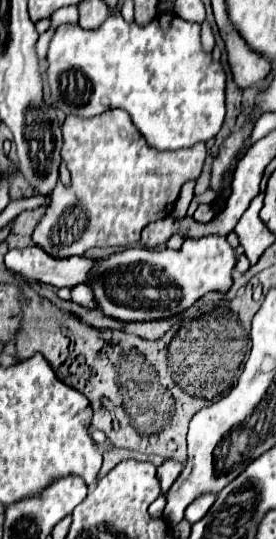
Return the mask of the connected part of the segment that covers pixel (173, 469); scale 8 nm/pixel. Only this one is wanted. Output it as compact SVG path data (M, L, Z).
M165 459L163 465L157 467L157 477L159 477L159 481L161 481L163 493L165 493L165 491L171 487L171 483L177 479L177 475L181 473L181 469L183 469L183 465L181 465L179 461L175 461L175 459Z

